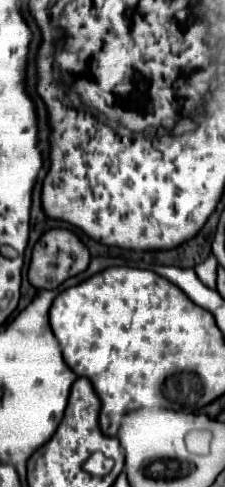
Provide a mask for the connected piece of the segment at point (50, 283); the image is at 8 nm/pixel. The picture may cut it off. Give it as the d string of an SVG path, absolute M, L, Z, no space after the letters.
M63 227L51 229L39 239L35 247L35 255L31 257L29 265L29 281L37 289L57 289L69 277L75 277L81 271L85 271L89 267L89 259L91 259L89 249L81 243L81 239L73 231Z

